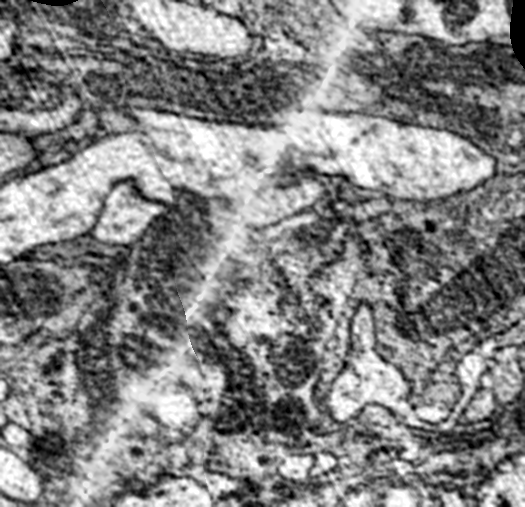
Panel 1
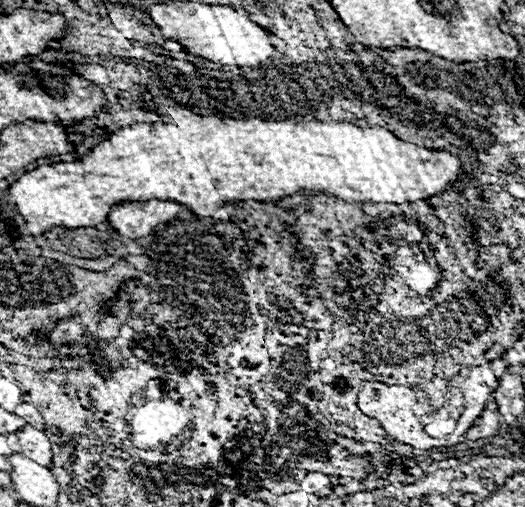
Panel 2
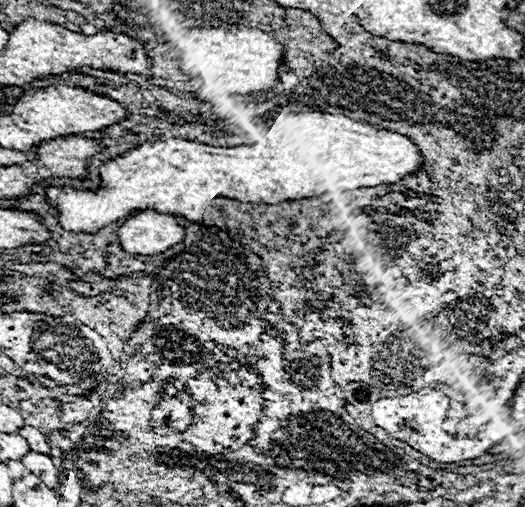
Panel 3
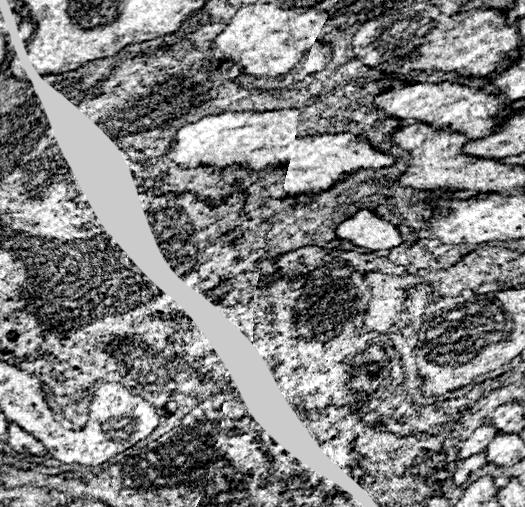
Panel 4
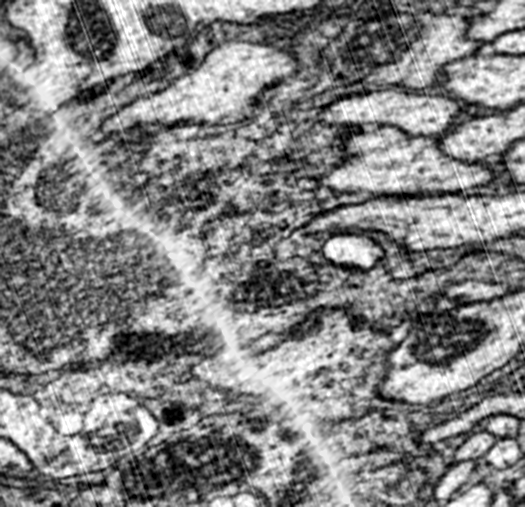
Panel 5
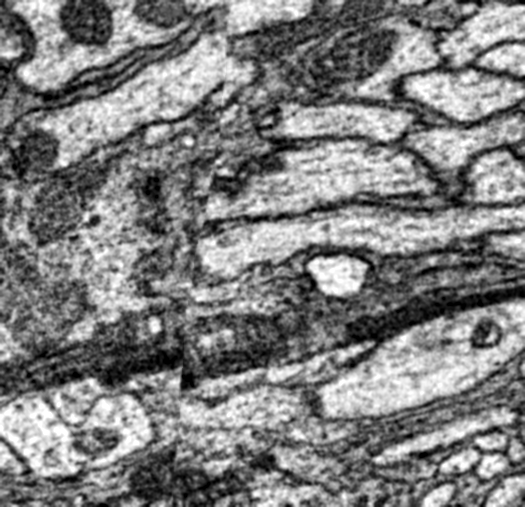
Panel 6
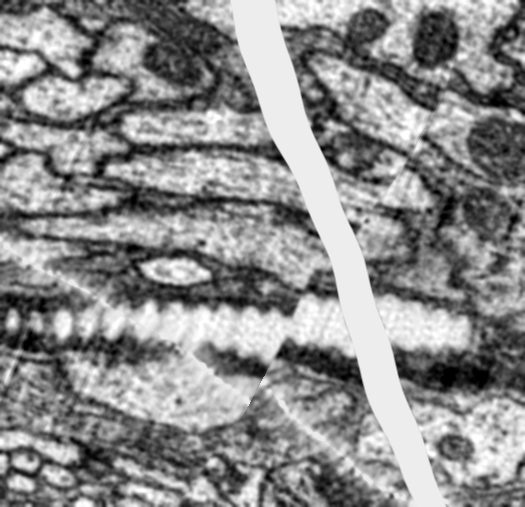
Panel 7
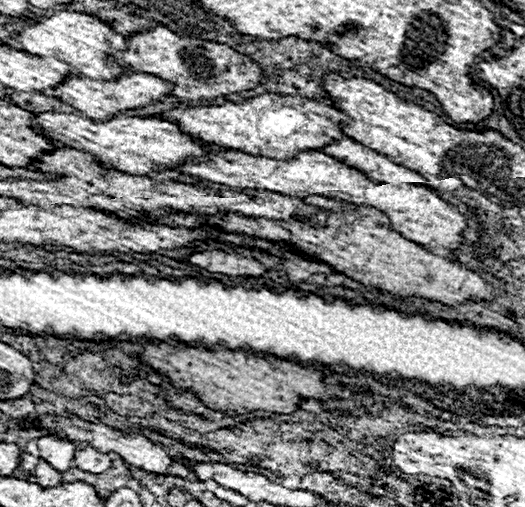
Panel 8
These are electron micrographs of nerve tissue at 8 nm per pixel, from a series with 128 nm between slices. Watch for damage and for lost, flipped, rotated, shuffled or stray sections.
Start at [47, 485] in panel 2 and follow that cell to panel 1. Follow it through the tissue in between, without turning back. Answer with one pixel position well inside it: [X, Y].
[13, 478]

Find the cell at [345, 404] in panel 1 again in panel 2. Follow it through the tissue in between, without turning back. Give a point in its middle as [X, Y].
[392, 404]

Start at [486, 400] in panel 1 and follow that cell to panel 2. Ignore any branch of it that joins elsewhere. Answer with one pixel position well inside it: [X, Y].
[490, 420]

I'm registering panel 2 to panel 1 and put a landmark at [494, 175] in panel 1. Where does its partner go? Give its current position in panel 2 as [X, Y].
[490, 184]

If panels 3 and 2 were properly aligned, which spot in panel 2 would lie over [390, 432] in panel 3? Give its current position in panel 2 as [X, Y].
[371, 428]

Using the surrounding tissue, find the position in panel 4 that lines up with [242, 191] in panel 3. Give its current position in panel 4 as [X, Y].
[309, 201]

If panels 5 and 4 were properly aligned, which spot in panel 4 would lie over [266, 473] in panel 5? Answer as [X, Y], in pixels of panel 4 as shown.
[251, 505]

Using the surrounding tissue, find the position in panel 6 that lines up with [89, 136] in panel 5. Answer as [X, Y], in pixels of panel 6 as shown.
[87, 115]

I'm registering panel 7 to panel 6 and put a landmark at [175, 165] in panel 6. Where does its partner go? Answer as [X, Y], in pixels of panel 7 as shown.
[352, 179]

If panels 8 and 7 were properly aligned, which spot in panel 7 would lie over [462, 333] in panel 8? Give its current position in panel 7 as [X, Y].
[461, 312]

